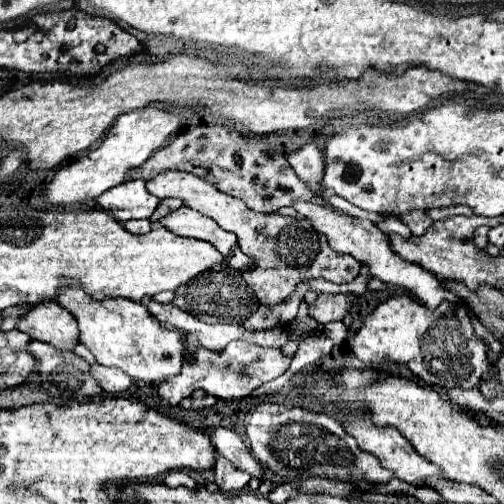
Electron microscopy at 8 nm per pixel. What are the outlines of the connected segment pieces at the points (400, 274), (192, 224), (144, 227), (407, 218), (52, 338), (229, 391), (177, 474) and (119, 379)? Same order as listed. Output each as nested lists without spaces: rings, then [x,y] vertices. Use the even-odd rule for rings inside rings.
[[[293,201],[293,207],[299,215],[307,217],[311,221],[311,225],[323,233],[329,241],[329,245],[337,251],[337,253],[349,253],[353,255],[357,261],[367,263],[369,271],[373,277],[381,279],[383,283],[393,283],[393,285],[403,285],[405,289],[409,289],[417,299],[421,299],[429,309],[435,309],[441,301],[453,301],[459,303],[461,299],[455,297],[453,293],[449,293],[439,279],[433,273],[427,273],[427,269],[421,269],[421,265],[417,263],[409,263],[401,257],[397,257],[397,253],[393,253],[389,249],[389,237],[379,231],[371,221],[365,219],[357,219],[357,217],[347,217],[343,211],[337,211],[333,207],[325,207],[325,205],[317,205],[311,201]]]
[[[181,205],[161,219],[161,225],[181,237],[193,237],[213,243],[223,255],[229,255],[231,249],[237,247],[237,237],[225,229],[221,229],[209,215],[203,215],[189,205]]]
[[[139,219],[139,221],[125,221],[123,227],[129,233],[149,233],[151,231],[151,221],[149,219]]]
[[[414,210],[408,214],[398,217],[406,224],[414,236],[421,236],[434,222],[425,211]]]
[[[53,299],[33,305],[19,317],[17,329],[27,333],[31,339],[45,341],[57,349],[71,351],[79,341],[79,329],[73,315]]]
[[[233,341],[219,353],[199,347],[197,363],[193,367],[183,365],[181,373],[169,377],[167,381],[163,381],[159,385],[153,385],[153,393],[169,407],[179,405],[179,401],[183,397],[187,397],[189,393],[193,393],[195,389],[203,389],[203,391],[207,391],[219,399],[227,399],[227,401],[241,399],[241,397],[247,397],[255,387],[263,385],[265,381],[271,381],[279,375],[283,375],[289,367],[291,359],[293,357],[283,355],[281,349],[263,349],[263,347],[257,347],[251,343],[243,343],[243,341]]]
[[[169,471],[167,475],[165,475],[165,479],[163,479],[163,483],[165,485],[169,485],[169,487],[179,487],[179,485],[185,485],[185,487],[197,487],[197,483],[195,483],[195,479],[193,477],[189,477],[187,473],[183,473],[183,471]]]
[[[93,363],[91,371],[93,371],[97,383],[101,385],[101,389],[105,393],[119,393],[119,391],[125,391],[125,389],[129,389],[133,385],[131,377],[127,373],[121,373],[121,369],[103,367],[103,365]]]

